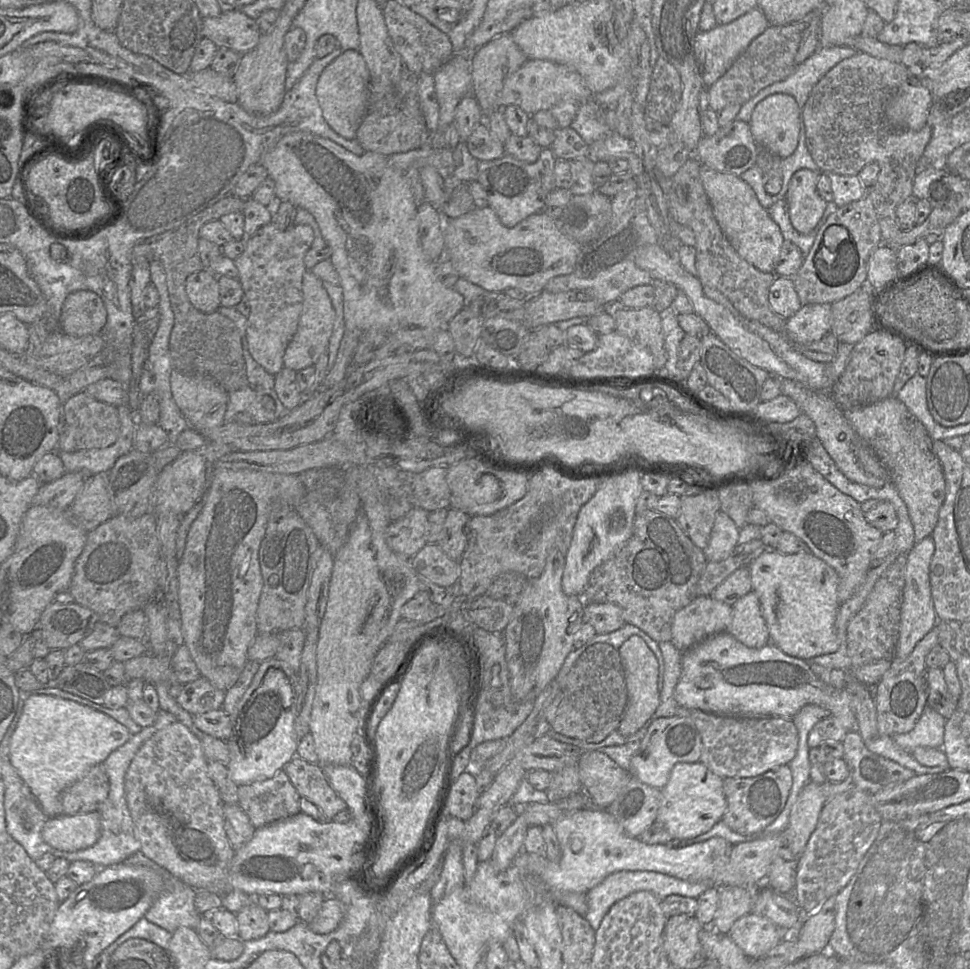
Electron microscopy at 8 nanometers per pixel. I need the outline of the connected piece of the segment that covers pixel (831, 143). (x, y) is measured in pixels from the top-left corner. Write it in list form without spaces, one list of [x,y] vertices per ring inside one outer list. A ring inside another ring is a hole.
[[[858,51],[816,83],[803,108],[806,146],[823,173],[858,175],[869,163],[876,162],[880,166],[878,178],[867,193],[876,210],[883,243],[888,246],[893,246],[894,238],[903,231],[897,221],[897,207],[913,197],[915,176],[930,166],[923,153],[932,127],[917,131],[896,129],[886,119],[890,100],[915,73],[916,70],[902,63]]]

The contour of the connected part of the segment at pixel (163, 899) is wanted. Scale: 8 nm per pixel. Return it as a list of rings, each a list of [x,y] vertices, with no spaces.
[[[141,850],[128,857],[123,863],[150,868],[161,877],[161,889],[145,914],[149,922],[172,934],[181,926],[197,931],[203,917],[195,907],[197,890],[146,857]]]

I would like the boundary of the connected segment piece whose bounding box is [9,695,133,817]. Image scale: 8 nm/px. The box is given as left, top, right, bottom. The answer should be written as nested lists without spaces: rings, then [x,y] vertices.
[[[30,696],[11,736],[9,760],[49,817],[63,814],[61,794],[133,735],[110,716],[58,697]]]

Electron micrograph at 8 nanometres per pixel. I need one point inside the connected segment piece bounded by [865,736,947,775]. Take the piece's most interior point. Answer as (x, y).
(884, 746)

